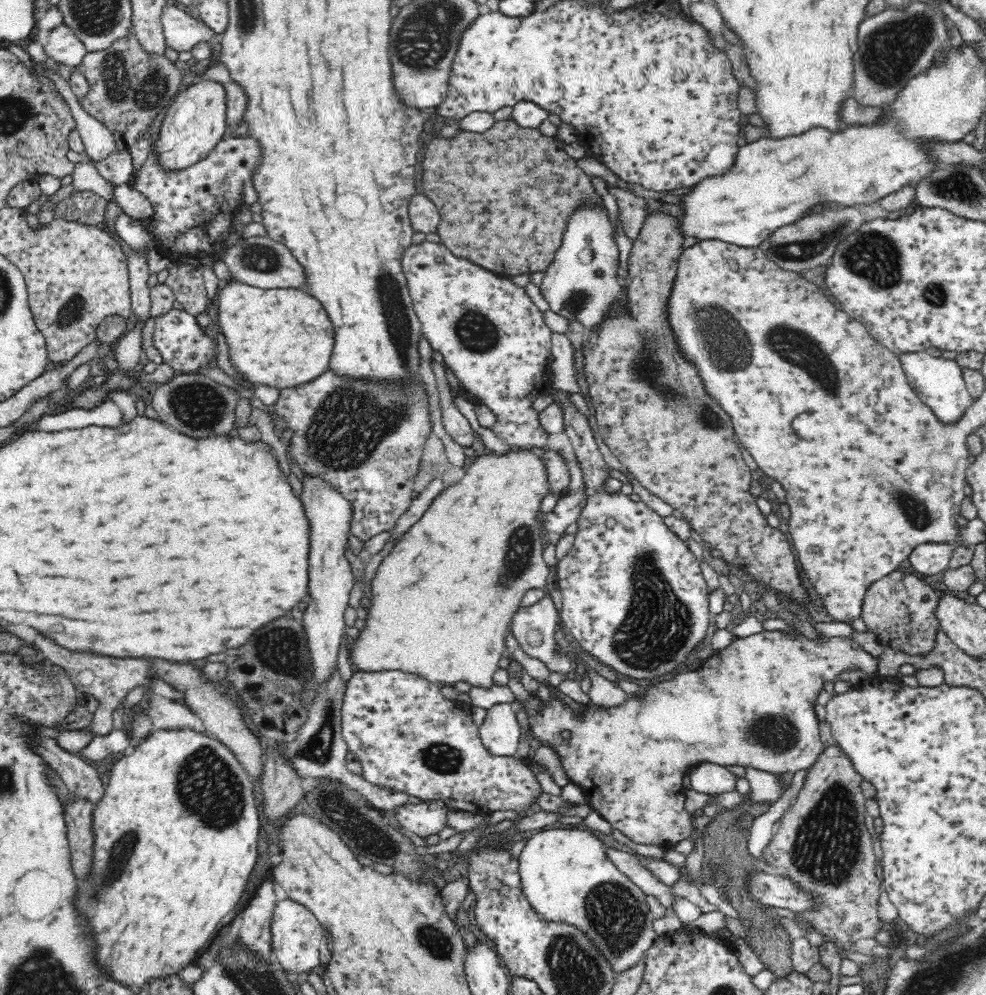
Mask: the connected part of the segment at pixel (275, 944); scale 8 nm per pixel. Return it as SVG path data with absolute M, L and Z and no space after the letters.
M282 900L278 902L272 916L272 952L276 960L282 964L286 972L295 977L299 972L309 971L320 964L319 951L320 944L325 938L320 921L310 910L294 900Z

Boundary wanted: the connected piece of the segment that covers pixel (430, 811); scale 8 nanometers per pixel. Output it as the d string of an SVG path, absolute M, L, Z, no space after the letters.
M422 801L418 805L407 802L396 808L394 814L400 826L424 839L442 833L447 826L448 812L448 806L442 801Z

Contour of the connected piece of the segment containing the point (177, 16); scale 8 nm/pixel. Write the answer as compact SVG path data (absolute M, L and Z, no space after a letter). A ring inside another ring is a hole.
M175 5L164 6L162 26L166 46L178 53L190 51L198 42L207 42L210 48L220 44L218 33L200 19L200 16L194 17Z

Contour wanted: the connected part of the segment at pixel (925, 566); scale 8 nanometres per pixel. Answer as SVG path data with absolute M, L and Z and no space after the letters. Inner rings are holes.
M920 544L909 554L908 564L918 574L935 577L947 569L953 550L947 544Z

